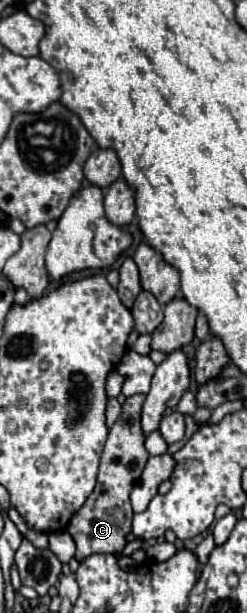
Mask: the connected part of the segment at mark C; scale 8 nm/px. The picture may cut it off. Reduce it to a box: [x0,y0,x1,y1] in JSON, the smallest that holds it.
[69,394,149,562]

